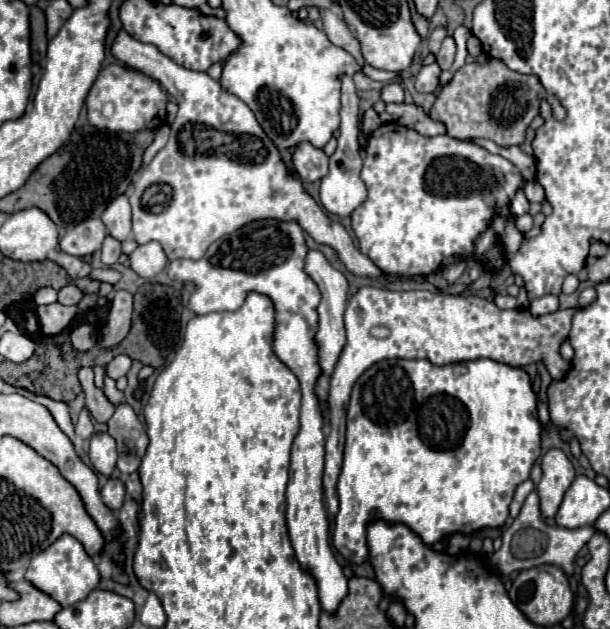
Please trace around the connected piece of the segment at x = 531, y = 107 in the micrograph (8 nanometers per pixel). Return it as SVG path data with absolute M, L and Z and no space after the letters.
M499 59L463 65L435 99L429 117L441 121L449 137L455 139L493 139L499 145L519 145L533 117L539 113L539 101L547 97L537 77L519 75Z

